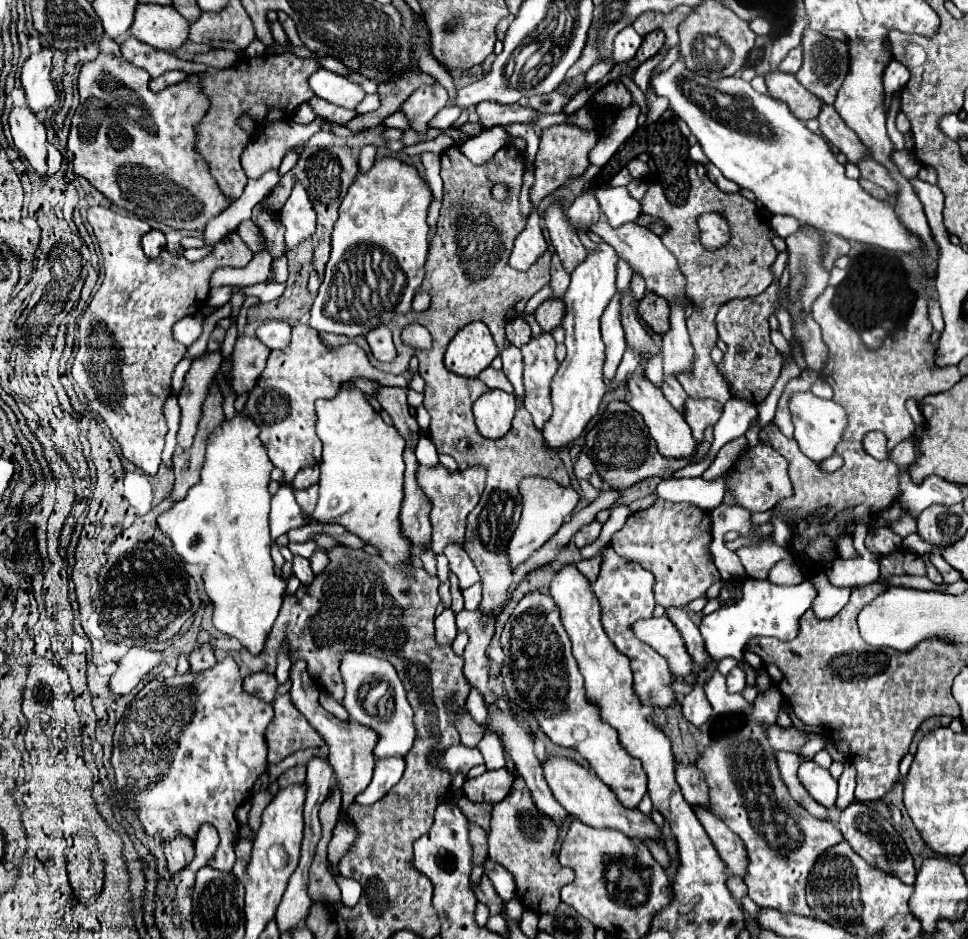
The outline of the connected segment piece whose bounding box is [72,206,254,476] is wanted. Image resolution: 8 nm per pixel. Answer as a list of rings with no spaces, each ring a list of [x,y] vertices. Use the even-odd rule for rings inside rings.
[[[94,206],[88,210],[88,222],[92,226],[92,232],[98,240],[104,258],[104,282],[100,290],[94,294],[88,310],[80,320],[78,326],[80,344],[78,344],[78,352],[74,354],[72,374],[76,384],[88,398],[88,410],[98,414],[104,420],[112,436],[118,440],[122,454],[130,462],[134,462],[134,466],[138,466],[142,472],[154,476],[162,462],[160,454],[164,448],[164,436],[168,432],[166,418],[164,418],[164,402],[172,392],[170,376],[174,366],[184,358],[188,350],[184,344],[176,344],[176,340],[172,338],[172,326],[178,320],[202,308],[210,292],[208,288],[210,274],[216,268],[220,266],[242,268],[252,260],[254,252],[244,244],[244,240],[236,232],[230,232],[228,236],[224,236],[220,242],[214,244],[212,252],[204,260],[196,264],[190,264],[184,256],[176,258],[166,252],[162,252],[158,260],[150,260],[150,258],[146,260],[140,248],[140,238],[150,230],[146,222],[132,216],[122,216],[102,206]],[[92,384],[98,394],[98,400],[92,400]]]

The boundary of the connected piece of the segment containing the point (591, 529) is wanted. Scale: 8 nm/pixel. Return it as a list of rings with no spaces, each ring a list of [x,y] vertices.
[[[596,520],[590,522],[588,526],[580,528],[580,530],[574,534],[574,544],[576,544],[576,546],[588,546],[588,544],[592,544],[594,540],[598,540],[600,530],[602,530],[602,526],[600,526]]]

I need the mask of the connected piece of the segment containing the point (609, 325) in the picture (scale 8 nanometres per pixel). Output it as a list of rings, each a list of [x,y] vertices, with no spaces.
[[[620,292],[614,294],[614,300],[606,306],[606,312],[602,314],[602,338],[606,344],[606,364],[604,364],[604,378],[612,380],[618,364],[622,360],[622,354],[626,350],[626,340],[622,332],[622,322],[620,322]]]

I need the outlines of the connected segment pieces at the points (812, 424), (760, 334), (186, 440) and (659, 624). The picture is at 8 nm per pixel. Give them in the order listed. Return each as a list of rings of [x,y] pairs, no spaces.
[[[798,392],[790,398],[790,412],[794,422],[794,440],[798,442],[798,448],[802,450],[802,454],[806,454],[816,464],[830,458],[846,428],[844,410],[833,400],[818,398],[812,392]]]
[[[774,282],[758,296],[736,298],[736,300],[726,302],[720,308],[720,312],[716,316],[716,324],[718,324],[720,338],[726,344],[726,352],[724,352],[724,362],[718,368],[720,368],[722,376],[728,380],[732,396],[746,398],[752,404],[760,404],[770,394],[772,386],[776,384],[776,380],[780,376],[782,356],[770,342],[768,318],[778,308],[788,308],[788,306],[790,306],[788,290],[784,290],[784,294],[780,294],[780,284]]]
[[[220,352],[198,356],[192,362],[192,368],[188,370],[188,374],[184,378],[184,386],[182,386],[182,392],[178,396],[180,428],[176,434],[178,446],[182,450],[192,446],[196,424],[200,420],[200,406],[204,402],[208,386],[212,384],[212,378],[216,376],[216,372],[220,368],[220,360],[222,360]]]
[[[668,616],[638,620],[634,624],[634,634],[642,642],[652,646],[662,658],[666,658],[674,674],[678,676],[692,674],[694,662],[690,660],[690,654],[686,652],[686,646],[682,644],[682,636],[678,628],[674,628]]]

